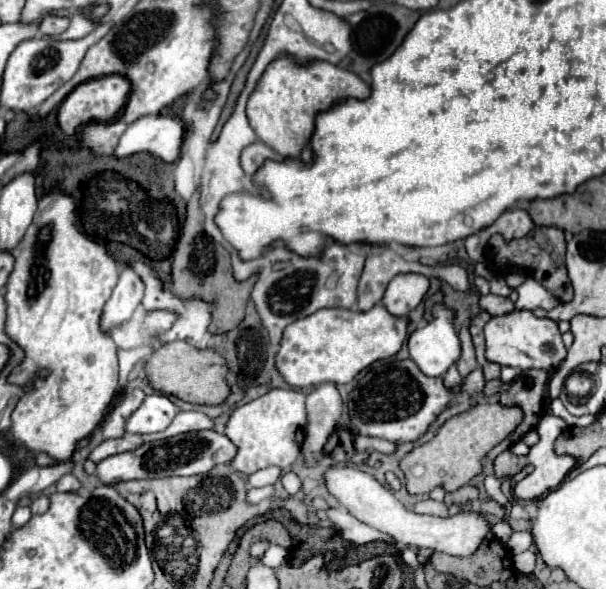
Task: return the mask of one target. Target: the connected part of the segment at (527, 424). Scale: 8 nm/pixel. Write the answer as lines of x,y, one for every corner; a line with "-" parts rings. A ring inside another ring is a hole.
528,369
528,371
522,371
522,375
520,375
520,379
516,379
516,383
512,383
510,391
500,395
502,405
522,407
524,421
516,427
516,431
512,435
508,435
500,445
496,445
488,453
490,461
494,461
494,457
498,457
498,453
506,451
512,443
520,441
524,437
524,433
528,433
530,429
534,429
538,425
540,413
544,413
544,391
546,391
548,379
550,379
550,373
546,373
546,369

